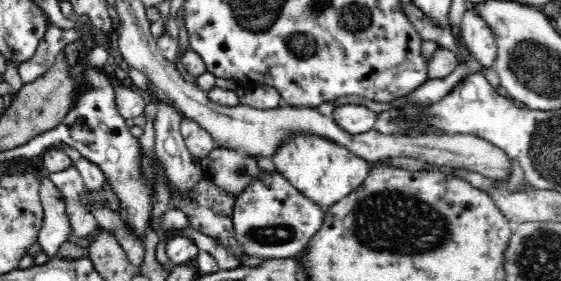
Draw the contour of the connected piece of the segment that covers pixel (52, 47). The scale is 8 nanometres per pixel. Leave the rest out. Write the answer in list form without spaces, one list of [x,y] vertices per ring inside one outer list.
[[[51,24],[51,27],[46,29],[45,37],[38,43],[35,55],[18,67],[22,83],[29,83],[41,77],[55,63],[65,45],[79,39],[81,36],[78,36],[77,31],[64,30]]]

